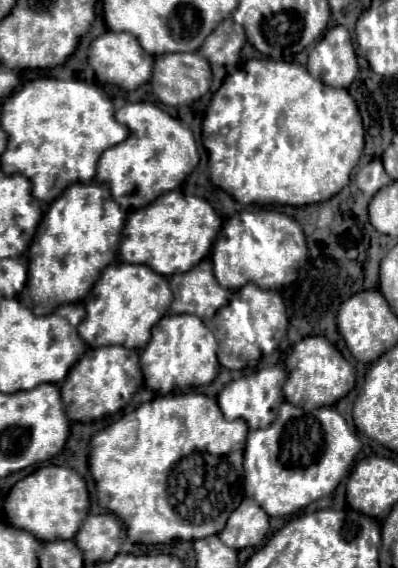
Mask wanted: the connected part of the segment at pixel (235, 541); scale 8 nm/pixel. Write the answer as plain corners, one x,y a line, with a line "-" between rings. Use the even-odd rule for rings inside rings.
244,500
228,518
226,528
218,534
220,540
234,550
242,550
248,546
260,546
268,534
266,512
250,504
252,504
250,500

